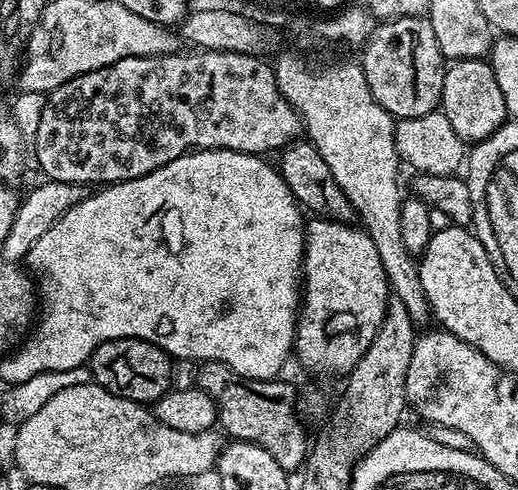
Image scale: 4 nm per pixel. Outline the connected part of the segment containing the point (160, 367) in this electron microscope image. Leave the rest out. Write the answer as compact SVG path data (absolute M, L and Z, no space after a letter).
M115 338L94 350L89 360L91 378L99 387L134 403L154 404L170 390L172 358L159 346L144 339Z

